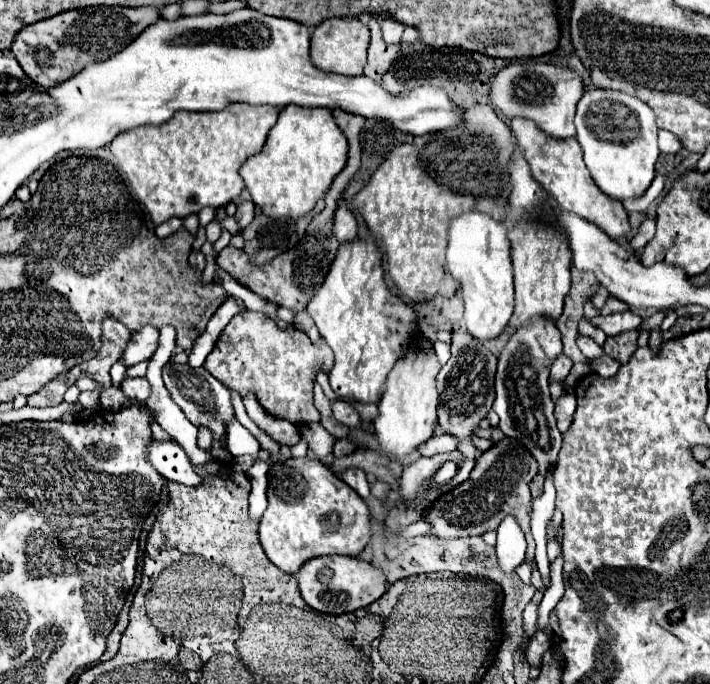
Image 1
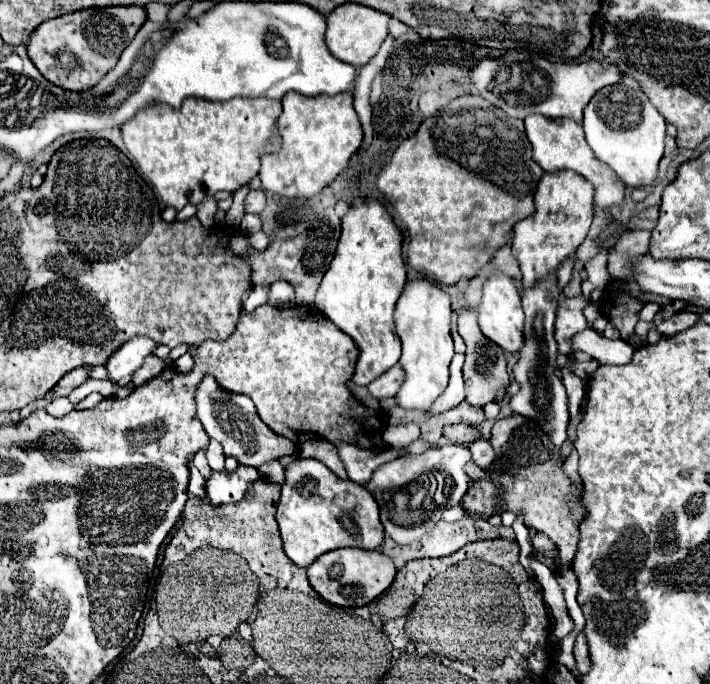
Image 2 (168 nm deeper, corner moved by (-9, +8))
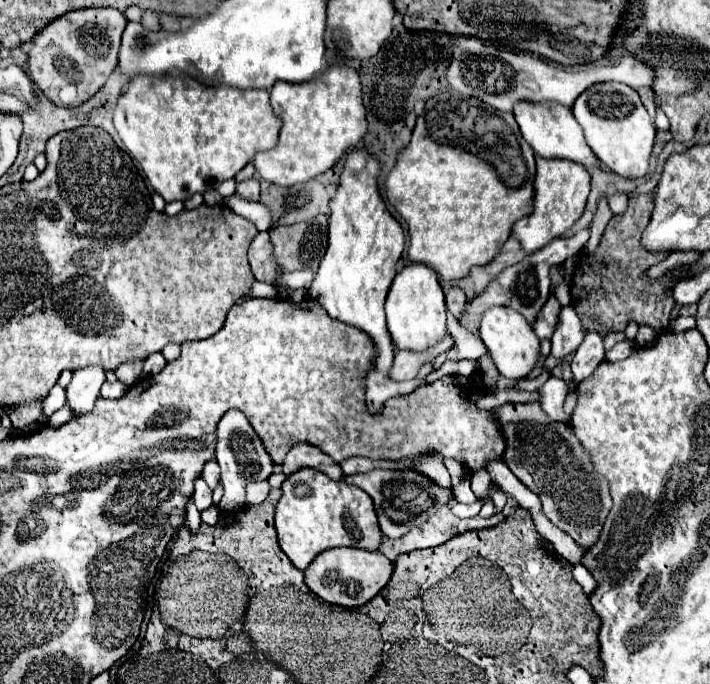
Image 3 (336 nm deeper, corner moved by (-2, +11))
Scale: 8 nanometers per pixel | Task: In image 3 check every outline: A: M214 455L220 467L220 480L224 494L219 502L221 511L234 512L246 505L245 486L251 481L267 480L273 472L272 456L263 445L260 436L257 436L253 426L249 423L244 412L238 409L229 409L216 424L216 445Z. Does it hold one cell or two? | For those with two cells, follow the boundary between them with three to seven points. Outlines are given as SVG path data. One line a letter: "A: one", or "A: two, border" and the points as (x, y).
A: one

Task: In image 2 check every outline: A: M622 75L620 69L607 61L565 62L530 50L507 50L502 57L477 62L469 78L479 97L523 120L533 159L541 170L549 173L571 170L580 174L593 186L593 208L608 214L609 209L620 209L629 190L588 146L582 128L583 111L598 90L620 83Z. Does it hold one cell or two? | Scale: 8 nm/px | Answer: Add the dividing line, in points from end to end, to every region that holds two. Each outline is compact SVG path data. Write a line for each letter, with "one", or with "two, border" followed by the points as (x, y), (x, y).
A: two, border (523, 120), (529, 114), (538, 113), (549, 118), (573, 118), (581, 124)

